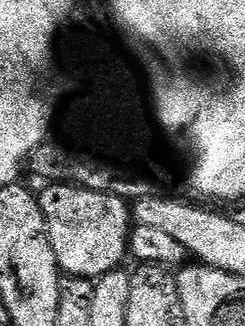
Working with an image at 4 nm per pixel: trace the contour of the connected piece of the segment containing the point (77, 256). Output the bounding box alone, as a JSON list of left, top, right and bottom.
[39,182,133,280]

